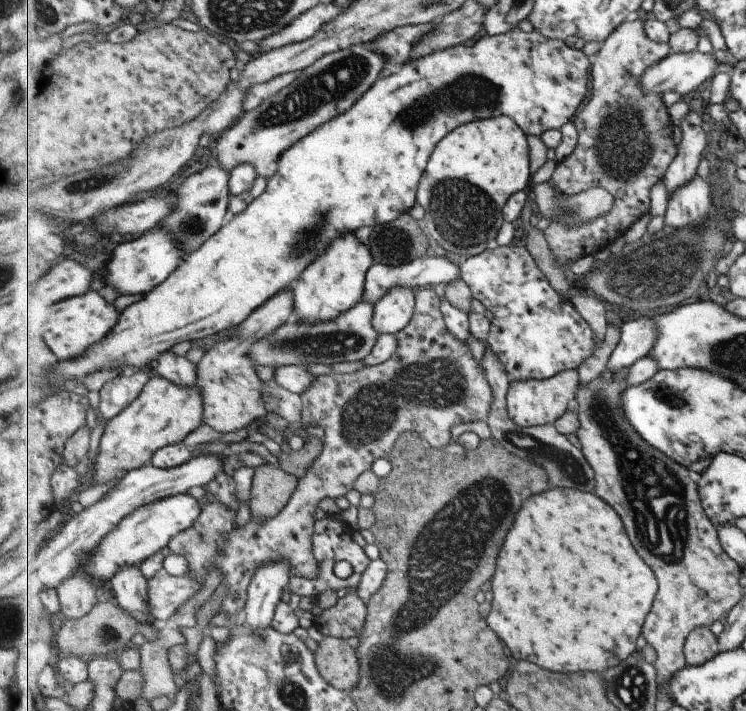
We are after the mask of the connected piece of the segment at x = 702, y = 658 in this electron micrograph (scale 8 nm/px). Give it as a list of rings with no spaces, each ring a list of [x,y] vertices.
[[[700,626],[689,633],[684,651],[689,665],[702,665],[721,653],[720,639],[708,626]]]

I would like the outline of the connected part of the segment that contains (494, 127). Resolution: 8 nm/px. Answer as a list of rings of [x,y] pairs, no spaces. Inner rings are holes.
[[[509,116],[473,121],[450,132],[433,151],[418,186],[418,203],[424,209],[422,223],[425,233],[460,260],[496,249],[497,234],[504,222],[505,205],[515,193],[525,190],[532,182],[533,159],[528,134]]]

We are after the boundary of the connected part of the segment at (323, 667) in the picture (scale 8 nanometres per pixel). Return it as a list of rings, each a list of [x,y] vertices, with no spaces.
[[[324,637],[315,651],[316,663],[329,684],[349,693],[360,681],[358,653],[345,639]]]

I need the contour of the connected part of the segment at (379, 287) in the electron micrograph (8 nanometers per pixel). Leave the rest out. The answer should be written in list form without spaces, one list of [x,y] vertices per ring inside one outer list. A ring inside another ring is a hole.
[[[447,256],[421,257],[412,263],[401,266],[389,266],[375,262],[367,276],[365,276],[365,302],[377,304],[393,287],[409,287],[419,290],[425,287],[437,286],[437,284],[449,284],[457,278],[461,278],[461,261],[455,263]]]

